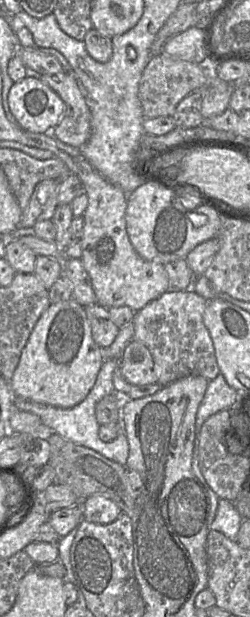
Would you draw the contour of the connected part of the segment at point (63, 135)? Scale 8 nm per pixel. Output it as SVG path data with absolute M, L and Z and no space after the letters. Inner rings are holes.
M73 73L45 74L40 81L55 91L65 104L65 111L51 131L61 142L72 147L83 146L91 134L91 113L83 88Z

